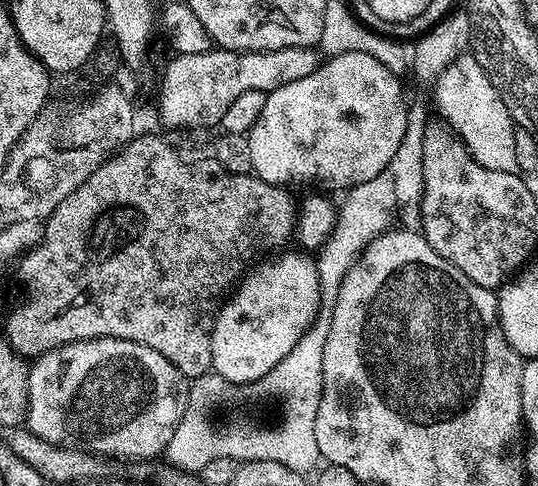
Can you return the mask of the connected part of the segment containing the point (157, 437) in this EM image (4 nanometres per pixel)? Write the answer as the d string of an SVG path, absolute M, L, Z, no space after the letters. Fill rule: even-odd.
M103 338L98 341L98 344L94 344L92 341L80 343L80 346L74 344L68 347L69 359L66 362L65 354L64 349L42 354L29 367L29 401L24 416L29 431L56 446L88 450L91 454L104 456L110 460L122 460L121 458L125 458L124 460L153 460L156 459L156 454L158 456L164 455L166 448L169 446L169 441L175 436L177 425L181 423L181 418L185 415L187 409L187 382L186 379L181 377L181 373L173 367L172 363L161 356L159 352L143 345L141 342L132 342L123 338ZM73 410L75 413L81 414L81 418L73 418Z

